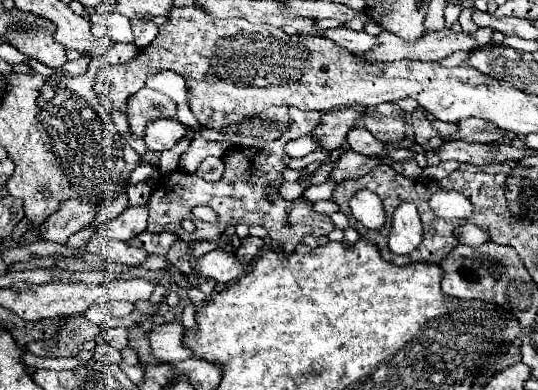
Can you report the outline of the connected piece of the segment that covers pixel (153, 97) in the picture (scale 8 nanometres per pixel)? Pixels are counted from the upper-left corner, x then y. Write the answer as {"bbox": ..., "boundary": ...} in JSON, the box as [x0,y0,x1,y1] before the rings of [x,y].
{"bbox":[127,89,177,137],"boundary":[[[141,89],[137,95],[129,97],[129,103],[127,103],[127,119],[129,119],[131,131],[141,137],[149,121],[159,117],[171,119],[175,117],[175,109],[177,109],[175,101],[169,99],[167,95],[151,89]]]}

